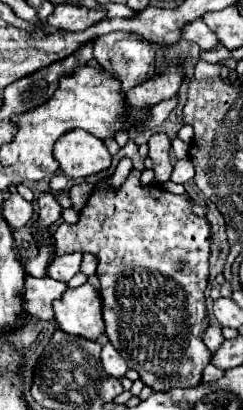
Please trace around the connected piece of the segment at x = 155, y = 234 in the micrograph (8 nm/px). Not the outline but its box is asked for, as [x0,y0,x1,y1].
[53,170,211,392]

